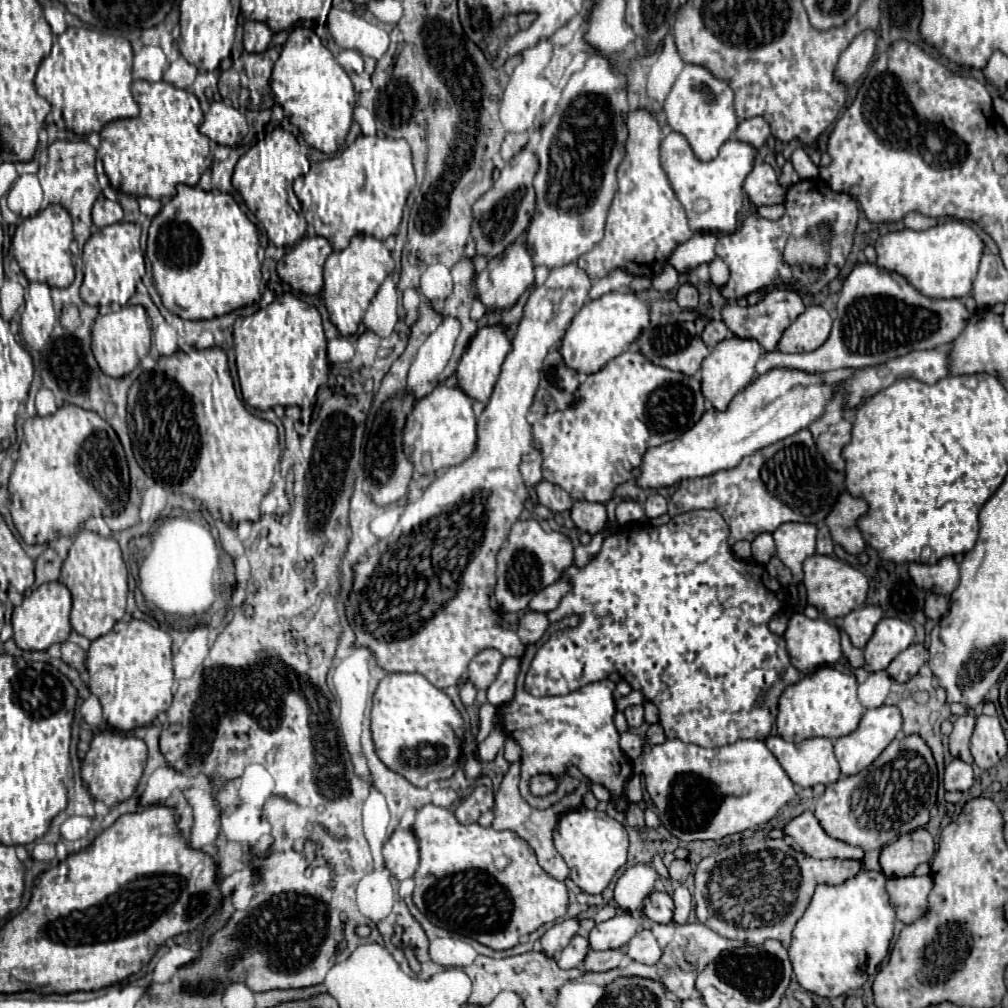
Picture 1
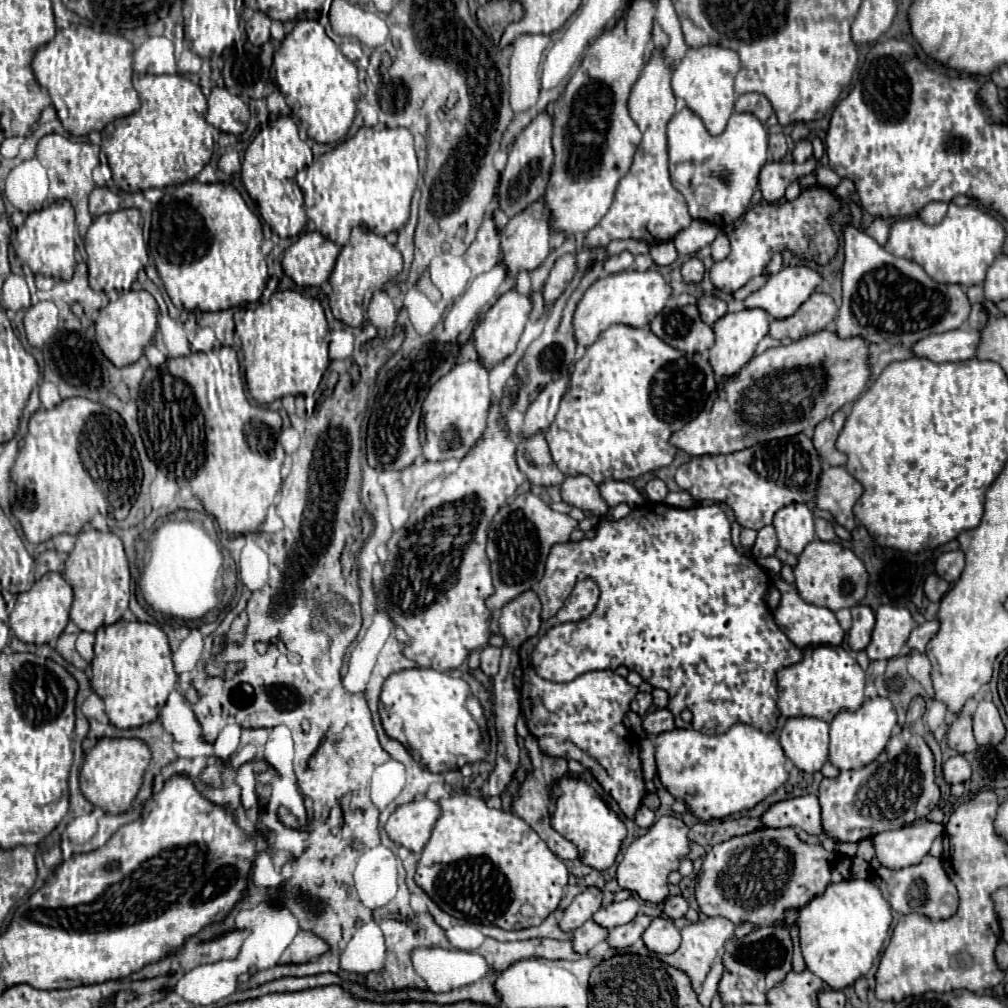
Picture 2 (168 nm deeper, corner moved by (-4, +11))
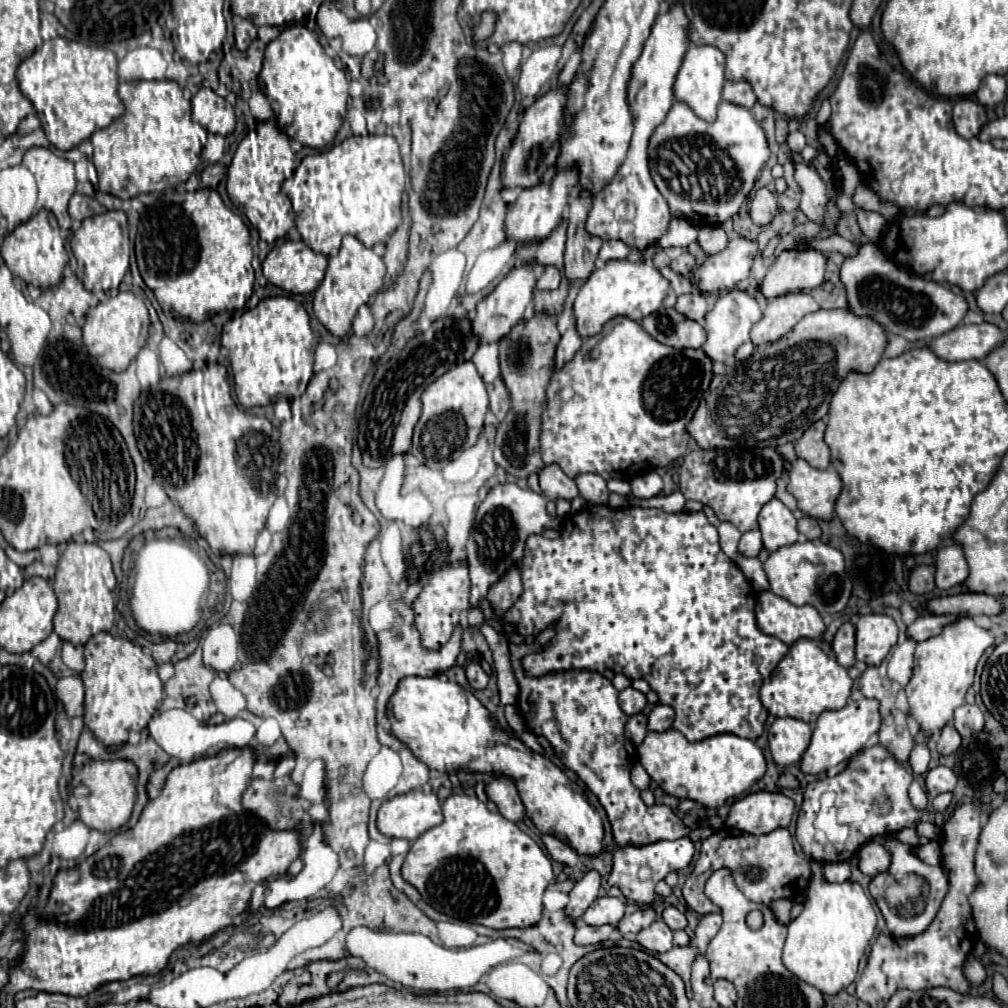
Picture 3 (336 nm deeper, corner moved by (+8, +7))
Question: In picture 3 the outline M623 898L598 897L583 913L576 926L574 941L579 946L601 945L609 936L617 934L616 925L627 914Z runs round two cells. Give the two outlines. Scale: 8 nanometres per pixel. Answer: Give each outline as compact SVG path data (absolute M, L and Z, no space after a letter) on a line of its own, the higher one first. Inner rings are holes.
M607 895L602 898L598 897L583 913L580 922L596 927L607 924L616 926L617 922L620 922L628 912L628 909L625 910L625 905L628 906L623 898L610 898Z
M579 922L576 926L574 941L579 946L601 945L601 942L605 942L609 936L615 936L615 934L617 934L616 926L607 924L596 927Z

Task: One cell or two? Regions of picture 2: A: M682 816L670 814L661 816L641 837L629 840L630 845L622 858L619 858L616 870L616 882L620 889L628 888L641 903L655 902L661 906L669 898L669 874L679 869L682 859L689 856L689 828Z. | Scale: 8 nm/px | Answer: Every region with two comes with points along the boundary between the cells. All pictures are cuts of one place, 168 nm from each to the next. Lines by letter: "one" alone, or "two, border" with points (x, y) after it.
A: one

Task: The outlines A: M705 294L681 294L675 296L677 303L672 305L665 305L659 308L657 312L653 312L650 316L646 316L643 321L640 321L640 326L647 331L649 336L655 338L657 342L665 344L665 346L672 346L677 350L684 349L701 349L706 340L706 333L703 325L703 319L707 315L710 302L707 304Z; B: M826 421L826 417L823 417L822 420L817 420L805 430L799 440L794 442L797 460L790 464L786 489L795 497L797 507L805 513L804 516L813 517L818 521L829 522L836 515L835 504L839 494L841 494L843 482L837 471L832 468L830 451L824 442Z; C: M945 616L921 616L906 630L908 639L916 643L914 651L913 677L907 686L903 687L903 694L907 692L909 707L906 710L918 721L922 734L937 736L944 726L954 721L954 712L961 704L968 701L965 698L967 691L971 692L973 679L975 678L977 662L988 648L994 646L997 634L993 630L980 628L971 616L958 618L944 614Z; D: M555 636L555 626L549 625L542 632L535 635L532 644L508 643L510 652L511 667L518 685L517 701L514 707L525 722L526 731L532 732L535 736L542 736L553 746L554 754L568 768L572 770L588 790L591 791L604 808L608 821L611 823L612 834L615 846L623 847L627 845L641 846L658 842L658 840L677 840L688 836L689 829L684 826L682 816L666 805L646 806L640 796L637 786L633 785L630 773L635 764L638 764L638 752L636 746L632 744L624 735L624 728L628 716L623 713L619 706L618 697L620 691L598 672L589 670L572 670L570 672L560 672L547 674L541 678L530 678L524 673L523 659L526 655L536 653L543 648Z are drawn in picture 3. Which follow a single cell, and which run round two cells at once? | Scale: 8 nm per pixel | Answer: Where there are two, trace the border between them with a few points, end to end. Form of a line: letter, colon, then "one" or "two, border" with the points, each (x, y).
A: two, border (672, 304), (678, 311), (690, 319), (702, 322)
B: two, border (797, 459), (801, 457), (814, 467), (821, 469), (831, 467)
C: two, border (957, 618), (950, 621), (934, 636), (916, 643)
D: one

